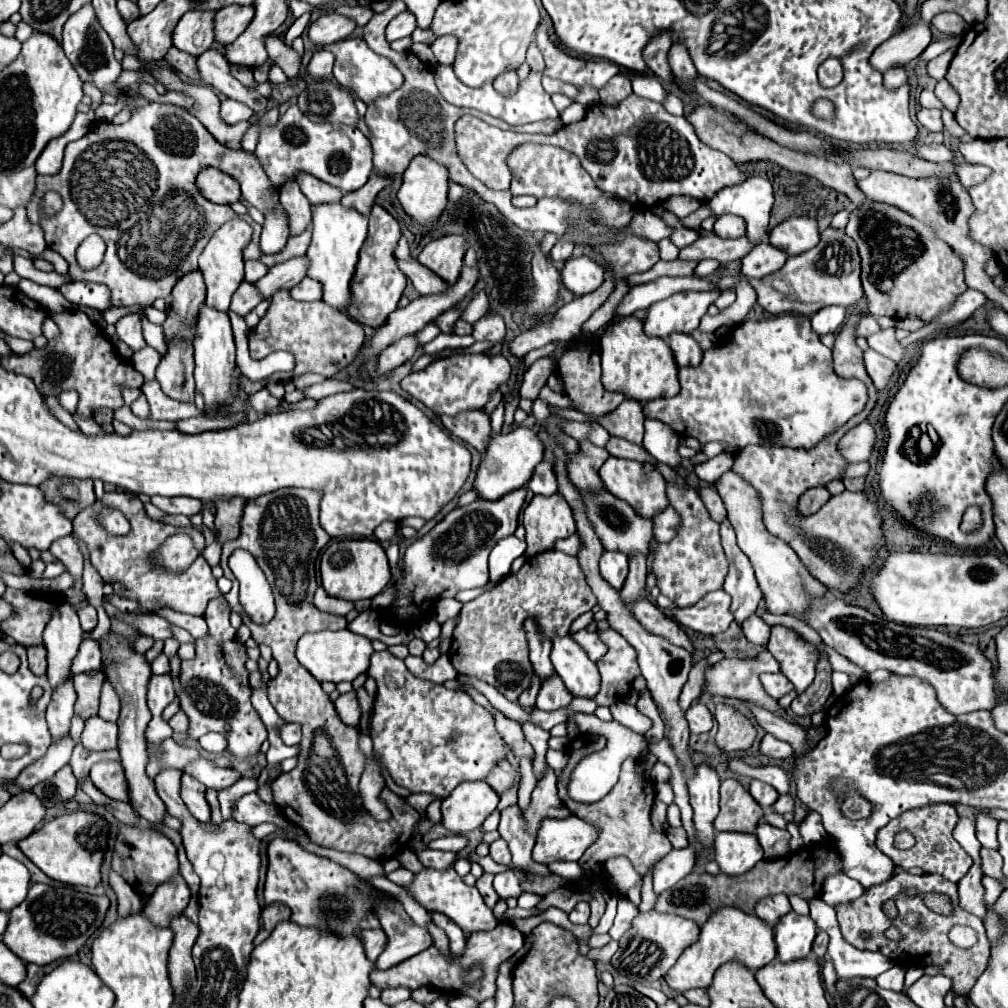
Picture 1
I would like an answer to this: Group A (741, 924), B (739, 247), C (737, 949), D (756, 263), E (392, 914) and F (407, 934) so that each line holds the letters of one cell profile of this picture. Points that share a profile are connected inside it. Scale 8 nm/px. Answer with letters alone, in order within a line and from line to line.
A C
B
D
E F

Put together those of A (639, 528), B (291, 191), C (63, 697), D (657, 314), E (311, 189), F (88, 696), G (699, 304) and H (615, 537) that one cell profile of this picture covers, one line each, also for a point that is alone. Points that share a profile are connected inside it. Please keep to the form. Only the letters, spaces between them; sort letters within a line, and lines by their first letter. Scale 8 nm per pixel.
A H
B
C
D G
E
F

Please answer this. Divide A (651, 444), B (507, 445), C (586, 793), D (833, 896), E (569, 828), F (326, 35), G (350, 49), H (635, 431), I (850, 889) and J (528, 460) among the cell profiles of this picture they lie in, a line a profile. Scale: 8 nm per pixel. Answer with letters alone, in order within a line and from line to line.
A
B J
C
D I
E
F
G
H

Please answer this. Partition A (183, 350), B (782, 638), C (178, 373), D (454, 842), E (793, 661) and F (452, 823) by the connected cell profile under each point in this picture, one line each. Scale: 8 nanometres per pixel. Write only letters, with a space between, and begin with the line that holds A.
A C
B E
D
F

